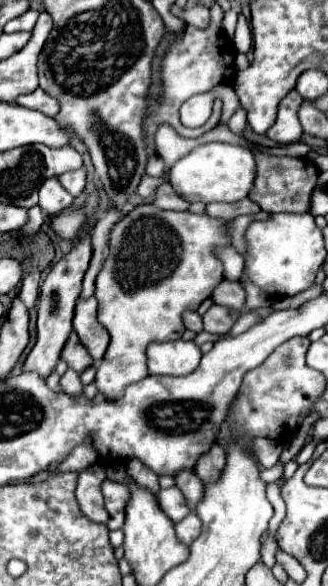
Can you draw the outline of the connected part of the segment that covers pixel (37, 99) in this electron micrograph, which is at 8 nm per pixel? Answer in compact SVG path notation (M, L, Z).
M36 88L32 94L24 94L24 98L20 98L18 104L24 108L30 108L30 110L38 110L50 118L54 118L60 112L56 98L46 94L42 88Z

